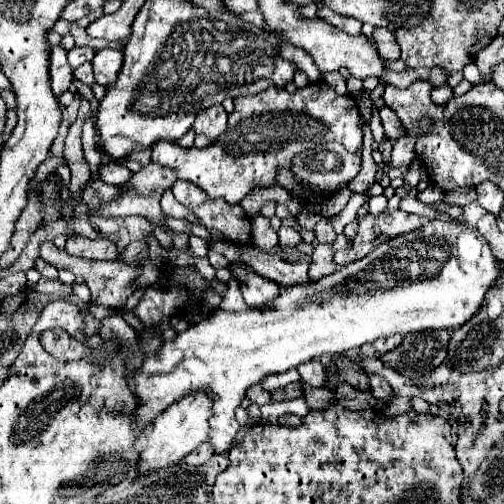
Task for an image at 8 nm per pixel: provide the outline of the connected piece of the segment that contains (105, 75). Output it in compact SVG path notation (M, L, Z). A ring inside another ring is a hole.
M103 48L95 54L93 58L93 70L95 70L95 80L101 86L111 86L117 82L117 76L123 66L123 52L113 50L113 48Z

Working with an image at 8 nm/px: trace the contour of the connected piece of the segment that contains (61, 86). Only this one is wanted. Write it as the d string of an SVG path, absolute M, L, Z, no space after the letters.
M59 44L51 50L51 88L55 96L61 96L73 80L73 68L67 62L67 50Z

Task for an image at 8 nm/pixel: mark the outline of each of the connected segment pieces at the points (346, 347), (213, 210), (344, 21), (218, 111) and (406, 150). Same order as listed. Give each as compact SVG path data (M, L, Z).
M431 220L415 232L395 236L379 244L365 258L341 266L333 274L323 276L317 282L289 286L285 310L281 304L271 304L271 310L259 310L245 304L239 292L239 282L229 280L227 294L211 316L195 326L189 326L183 332L177 332L175 340L163 342L157 354L145 356L143 364L137 370L129 372L129 384L137 400L133 420L147 426L171 404L179 402L187 394L207 392L213 398L213 414L209 418L209 442L215 454L225 454L233 446L233 440L237 438L241 428L235 420L235 408L241 404L247 390L259 384L265 376L275 372L287 372L289 368L295 368L325 354L343 354L361 348L363 344L373 342L379 336L405 336L407 332L421 332L429 328L461 328L461 324L465 324L481 308L483 296L495 284L501 272L503 264L493 258L487 240L479 234L477 228L459 222Z
M177 180L171 191L205 228L221 232L231 242L247 242L251 238L251 218L241 206L231 206L223 198L211 200L199 186L185 180Z
M321 6L319 12L317 12L317 18L319 20L325 20L327 24L343 30L345 34L351 34L351 36L359 36L361 34L361 22L355 20L355 18L347 18L347 16L341 16L337 12L333 12L331 8L327 6Z
M221 104L199 112L199 116L193 122L193 130L197 134L209 136L211 140L217 140L219 134L225 130L225 126L227 126L227 112Z
M407 132L393 146L393 162L391 162L391 168L403 166L403 164L411 164L413 158L415 158L415 136L411 132Z

